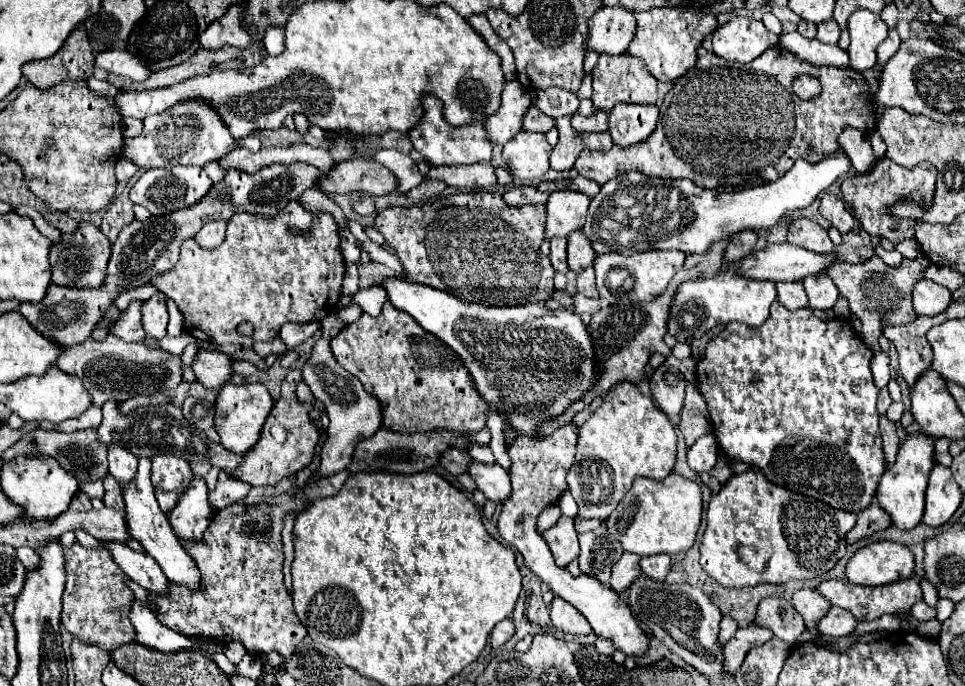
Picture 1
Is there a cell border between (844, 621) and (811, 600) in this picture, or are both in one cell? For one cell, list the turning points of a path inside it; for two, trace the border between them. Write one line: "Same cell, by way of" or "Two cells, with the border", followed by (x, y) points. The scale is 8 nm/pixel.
Two cells, with the border (815, 631), (813, 625), (816, 624), (816, 622), (820, 618), (823, 618), (832, 609), (832, 605)

